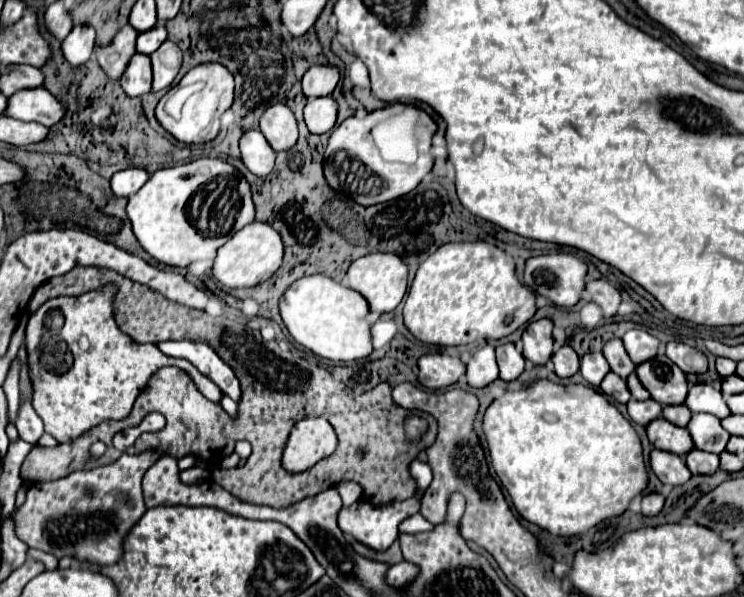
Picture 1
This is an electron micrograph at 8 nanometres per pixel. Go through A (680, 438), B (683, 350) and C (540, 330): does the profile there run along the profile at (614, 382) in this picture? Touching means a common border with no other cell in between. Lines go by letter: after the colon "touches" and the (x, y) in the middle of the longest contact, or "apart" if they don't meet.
A: apart
B: apart
C: apart

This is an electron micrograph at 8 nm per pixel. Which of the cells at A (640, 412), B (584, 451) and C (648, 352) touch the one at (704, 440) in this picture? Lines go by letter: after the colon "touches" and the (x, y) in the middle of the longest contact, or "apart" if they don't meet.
A: apart
B: apart
C: apart

